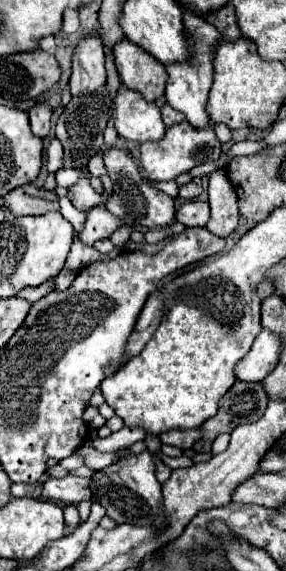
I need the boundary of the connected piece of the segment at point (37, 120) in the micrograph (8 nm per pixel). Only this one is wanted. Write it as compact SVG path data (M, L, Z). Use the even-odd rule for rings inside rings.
M38 102L30 108L30 126L36 136L48 136L50 132L50 118L52 118L52 108L46 102Z

